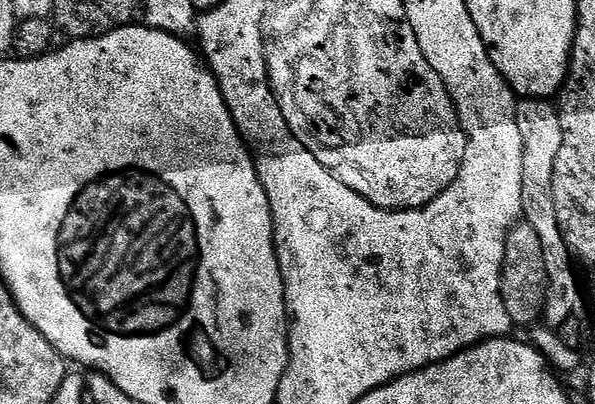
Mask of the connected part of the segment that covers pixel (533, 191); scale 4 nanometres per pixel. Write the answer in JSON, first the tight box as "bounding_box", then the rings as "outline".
{"bounding_box":[517,98,563,235],"outline":[[[521,98],[518,101],[517,105],[517,126],[520,127],[520,135],[521,135],[521,141],[524,143],[524,156],[523,156],[523,182],[522,182],[522,209],[523,209],[523,220],[530,224],[533,229],[536,230],[536,233],[538,235],[554,235],[552,231],[554,231],[555,227],[558,226],[558,218],[556,216],[556,203],[553,198],[552,194],[552,175],[555,173],[555,161],[556,156],[560,153],[560,146],[563,142],[563,132],[561,130],[560,126],[560,119],[559,119],[559,110],[557,109],[557,106],[554,104],[550,104],[549,100],[546,100],[545,98]]]}

